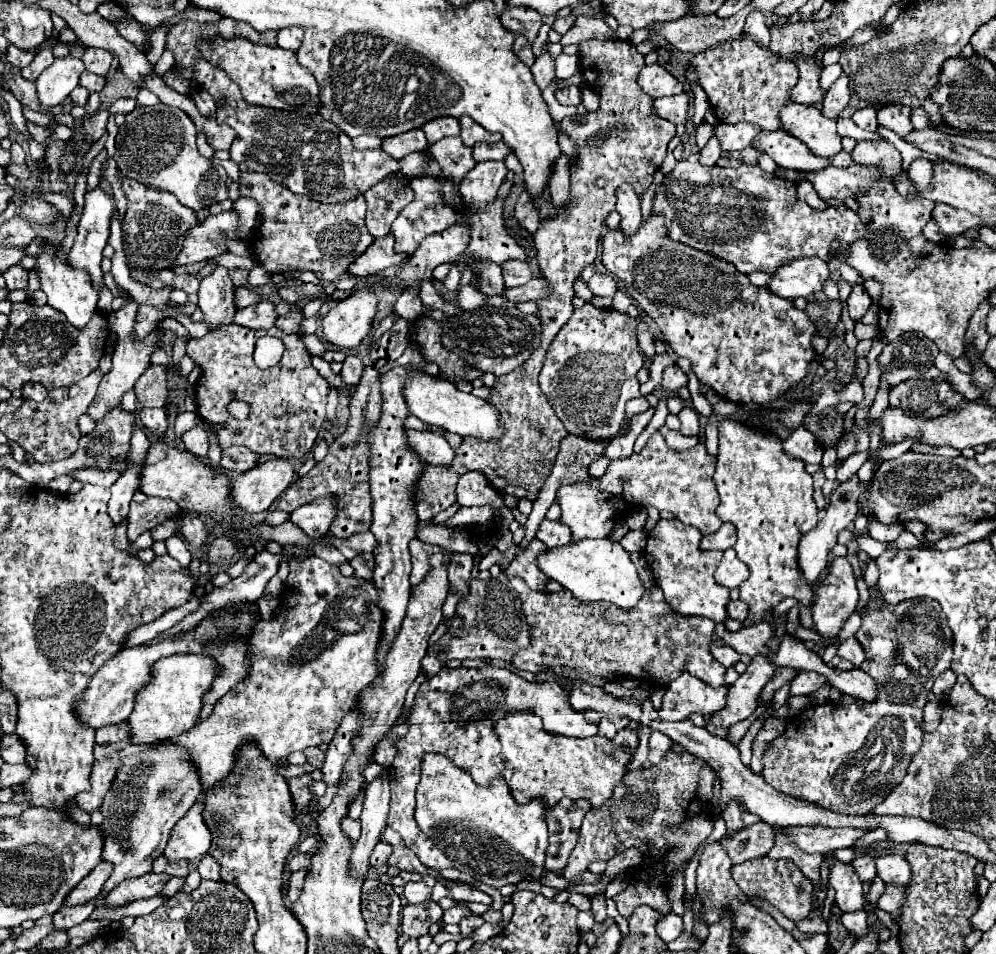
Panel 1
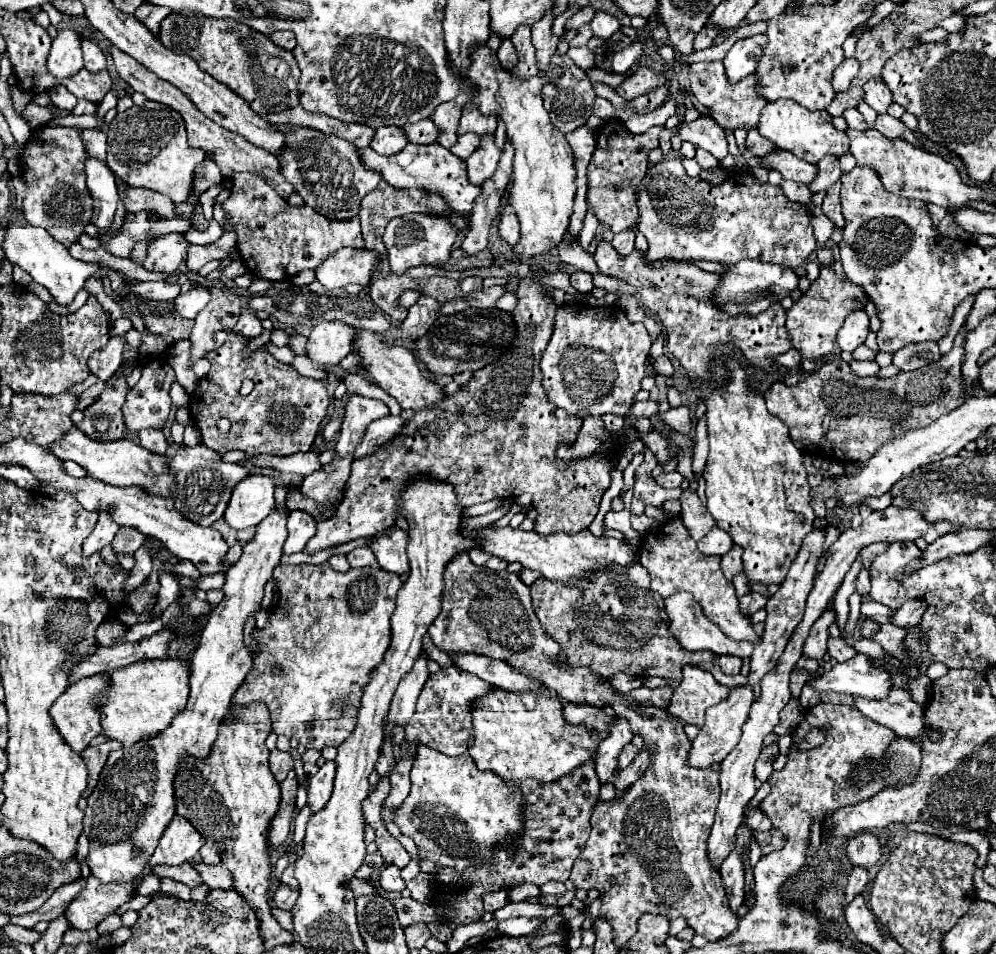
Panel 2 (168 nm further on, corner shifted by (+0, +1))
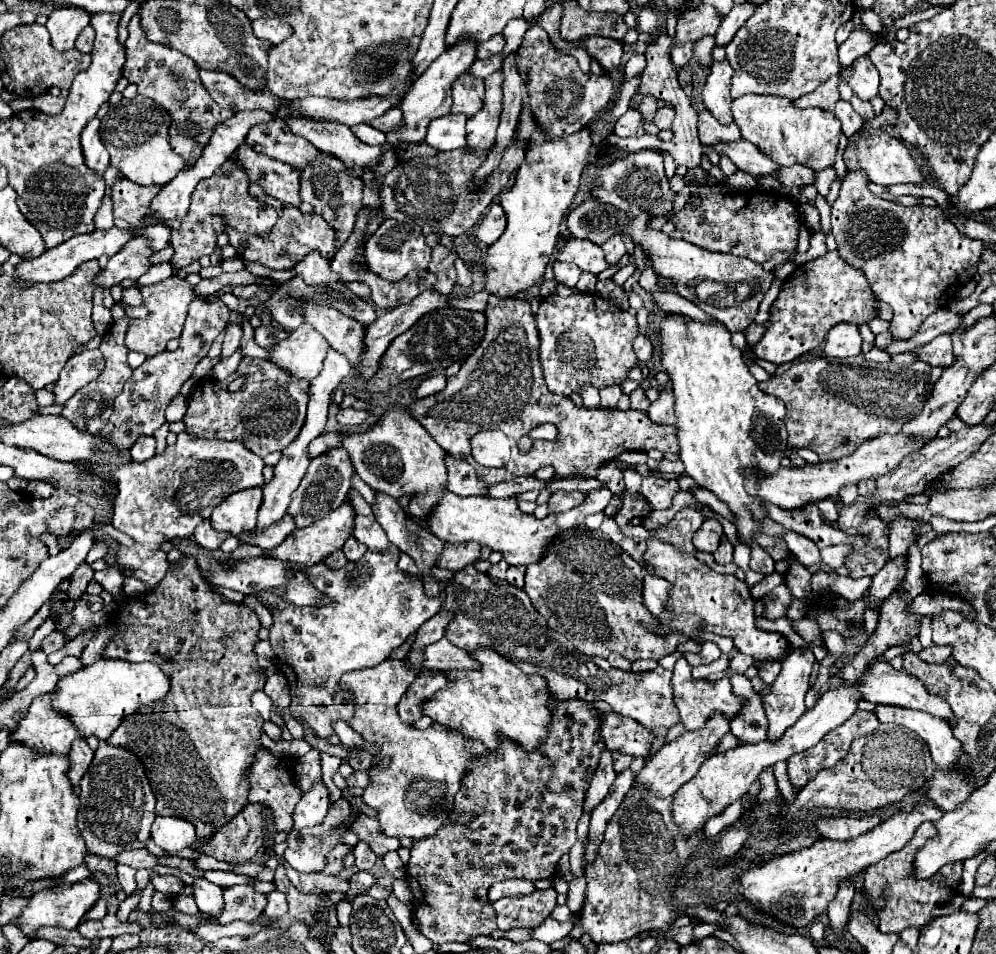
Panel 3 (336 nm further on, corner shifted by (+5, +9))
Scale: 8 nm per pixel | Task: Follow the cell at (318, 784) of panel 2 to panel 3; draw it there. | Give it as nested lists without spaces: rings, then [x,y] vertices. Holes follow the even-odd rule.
[[[316,781],[308,793],[302,795],[300,803],[294,809],[294,827],[310,827],[322,823],[330,807],[330,793],[324,781]]]

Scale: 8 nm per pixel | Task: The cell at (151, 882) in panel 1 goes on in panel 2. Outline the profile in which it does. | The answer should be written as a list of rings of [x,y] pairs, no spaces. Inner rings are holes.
[[[97,877],[87,879],[87,887],[67,905],[65,919],[71,929],[87,931],[97,927],[107,915],[133,897],[133,883],[101,883]]]

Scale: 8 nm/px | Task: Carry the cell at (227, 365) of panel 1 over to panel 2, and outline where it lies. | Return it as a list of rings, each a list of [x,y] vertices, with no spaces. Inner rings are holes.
[[[231,333],[225,345],[213,351],[213,355],[207,355],[211,371],[197,383],[189,399],[189,411],[193,425],[201,433],[201,441],[209,449],[221,453],[233,449],[241,449],[249,455],[293,455],[309,451],[319,431],[319,423],[327,415],[327,387],[317,385],[315,379],[299,375],[289,365],[273,359],[265,349],[245,355],[243,347],[247,347],[247,343],[247,339]],[[243,379],[255,381],[255,389],[247,397],[241,397],[239,393]],[[221,417],[231,421],[227,433],[221,433],[217,427]]]

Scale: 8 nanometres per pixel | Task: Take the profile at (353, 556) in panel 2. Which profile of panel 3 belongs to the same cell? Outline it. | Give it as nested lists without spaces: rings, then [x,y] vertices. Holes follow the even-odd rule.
[[[348,537],[348,541],[344,543],[342,551],[346,553],[348,561],[358,561],[358,559],[360,559],[360,557],[362,557],[362,555],[368,551],[368,547],[366,547],[366,545],[362,545],[360,541],[356,541],[356,539]]]

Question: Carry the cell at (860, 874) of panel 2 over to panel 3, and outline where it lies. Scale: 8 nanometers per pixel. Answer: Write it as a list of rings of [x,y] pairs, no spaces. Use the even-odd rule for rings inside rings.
[[[844,881],[840,883],[840,889],[836,893],[836,897],[832,899],[832,903],[828,905],[828,917],[830,917],[830,929],[834,933],[842,933],[846,921],[848,921],[848,909],[854,897],[854,885],[852,881]]]

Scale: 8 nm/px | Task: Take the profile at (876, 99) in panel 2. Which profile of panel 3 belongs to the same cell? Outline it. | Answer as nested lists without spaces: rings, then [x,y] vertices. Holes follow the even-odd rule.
[[[860,57],[854,61],[854,73],[848,81],[848,85],[854,89],[854,93],[864,99],[870,101],[872,97],[878,95],[878,87],[880,87],[880,75],[876,71],[876,67],[872,65],[872,61],[868,57]]]

